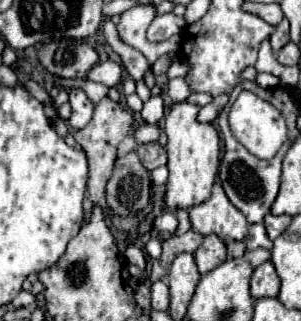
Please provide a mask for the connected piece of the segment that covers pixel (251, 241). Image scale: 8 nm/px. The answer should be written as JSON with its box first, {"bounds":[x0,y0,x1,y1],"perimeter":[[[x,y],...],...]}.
{"bounds":[245,224,273,250],"perimeter":[[[251,224],[249,226],[249,236],[245,238],[247,250],[255,250],[255,248],[273,248],[273,242],[267,236],[267,230],[263,228],[263,224]]]}

